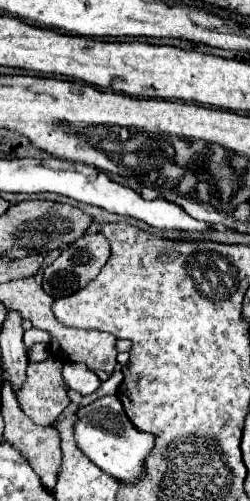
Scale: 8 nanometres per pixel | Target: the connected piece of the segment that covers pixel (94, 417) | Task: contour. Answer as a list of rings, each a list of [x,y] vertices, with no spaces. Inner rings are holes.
[[[103,396],[89,406],[81,406],[77,412],[77,422],[73,428],[73,436],[81,452],[89,456],[89,460],[99,466],[103,472],[113,476],[123,484],[139,484],[141,476],[145,476],[145,460],[155,448],[155,436],[149,432],[139,432],[127,418],[123,404],[117,396]]]

